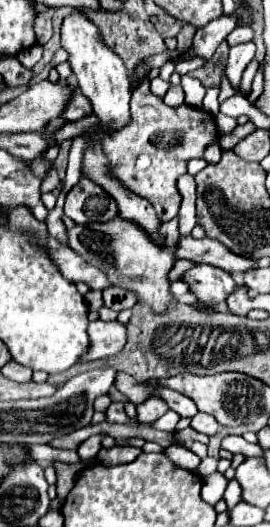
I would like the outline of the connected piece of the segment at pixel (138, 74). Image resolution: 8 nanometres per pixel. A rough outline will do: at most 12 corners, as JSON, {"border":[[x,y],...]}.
{"border":[[132,72],[130,126],[104,138],[116,178],[162,222],[176,180],[218,140],[204,108],[170,108]]}

